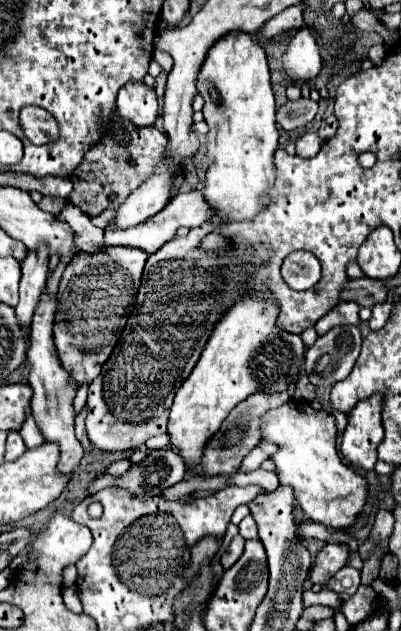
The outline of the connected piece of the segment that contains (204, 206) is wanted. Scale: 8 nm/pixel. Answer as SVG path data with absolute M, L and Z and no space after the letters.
M192 190L192 192L186 192L186 194L176 194L172 198L172 202L162 212L158 212L156 216L148 218L146 222L142 222L138 226L126 229L106 228L104 230L104 244L105 246L134 246L134 248L146 250L148 254L154 254L168 240L174 238L174 234L180 226L194 228L194 226L200 226L202 222L210 220L210 216L212 216L212 210L208 210L208 202L204 202L204 194L200 190Z

